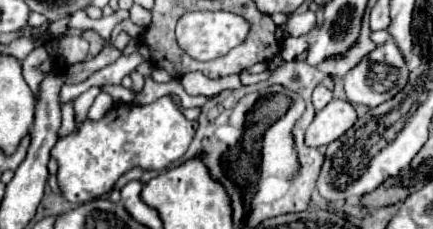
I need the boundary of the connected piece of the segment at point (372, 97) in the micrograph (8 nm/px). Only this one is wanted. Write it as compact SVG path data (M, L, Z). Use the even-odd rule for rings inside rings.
M386 42L374 52L370 52L354 70L350 70L344 78L346 98L352 104L364 104L368 108L376 108L378 104L394 98L406 84L408 84L408 64L400 52L400 48L394 42Z

